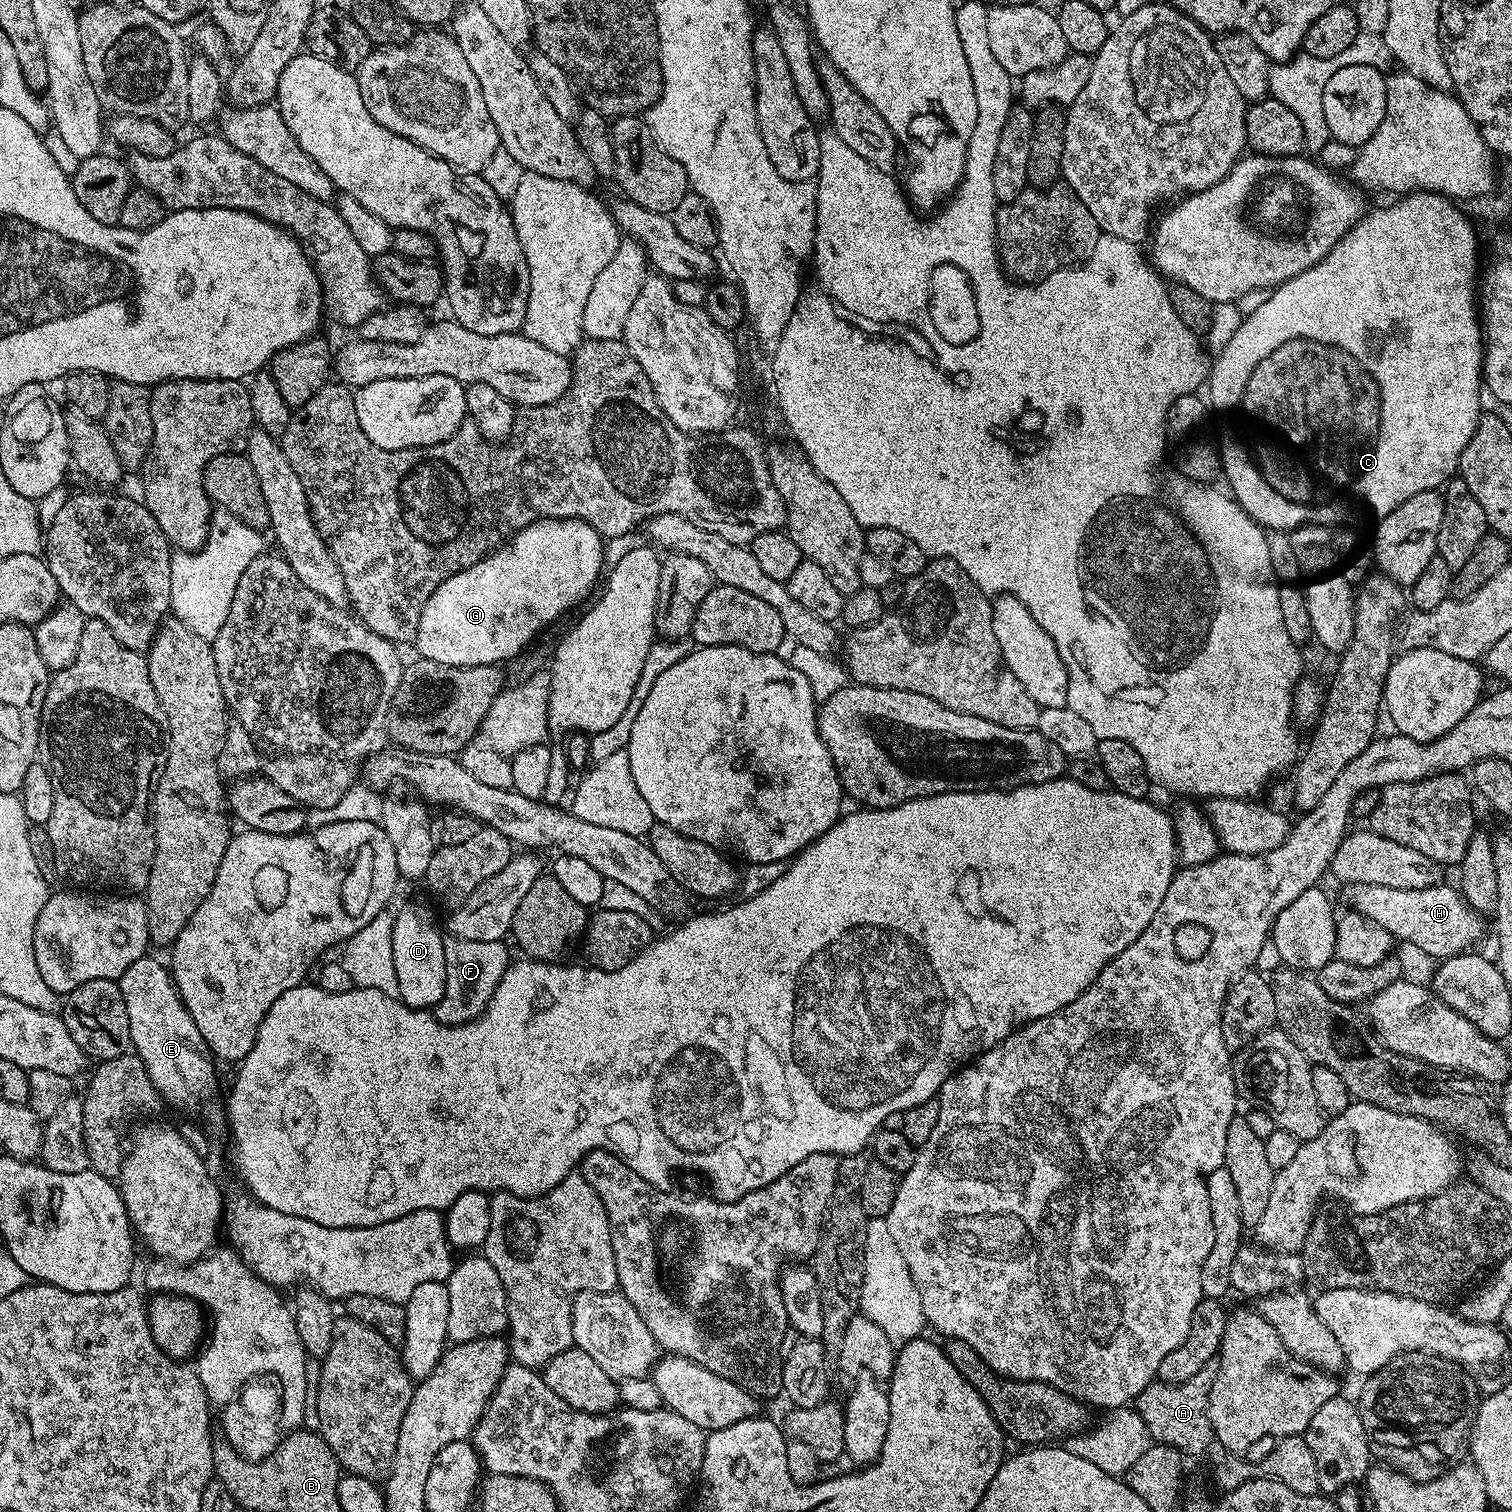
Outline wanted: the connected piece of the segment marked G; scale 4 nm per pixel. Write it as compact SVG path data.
M537 518L534 523L527 524L521 532L516 533L507 542L501 544L496 551L489 552L488 555L483 556L474 566L470 566L466 570L446 578L446 582L442 582L442 586L438 586L438 590L434 590L434 594L430 594L430 598L426 602L426 606L422 606L422 614L418 618L418 630L414 641L414 647L420 651L417 653L426 659L433 659L434 662L449 664L450 666L503 665L505 663L504 660L514 659L543 628L550 627L559 616L566 615L571 608L578 607L588 595L590 595L589 597L593 595L592 587L595 586L596 579L598 579L598 584L602 573L605 571L604 545L606 545L605 538L600 535L594 526L590 526L586 522L581 520L546 520Z

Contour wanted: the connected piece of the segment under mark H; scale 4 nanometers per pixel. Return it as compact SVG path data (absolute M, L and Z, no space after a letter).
M1447 882L1434 885L1433 888L1423 888L1422 890L1394 890L1390 886L1378 886L1377 884L1350 884L1347 885L1348 892L1347 907L1354 912L1360 912L1364 919L1382 926L1397 941L1405 940L1408 944L1413 944L1420 952L1425 952L1428 956L1433 956L1433 961L1448 960L1451 956L1471 949L1484 936L1485 917L1479 912L1475 912L1464 900L1464 895L1460 893L1459 887L1452 888Z

